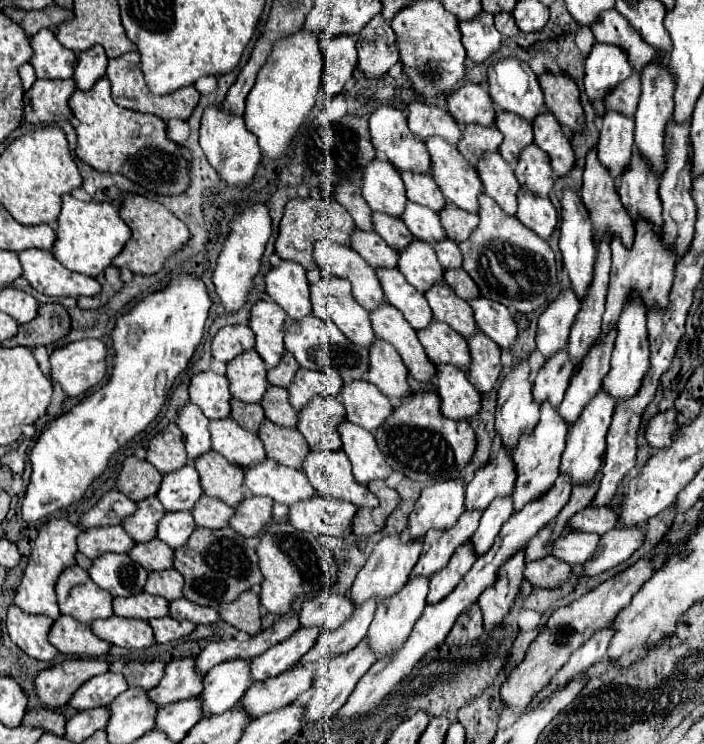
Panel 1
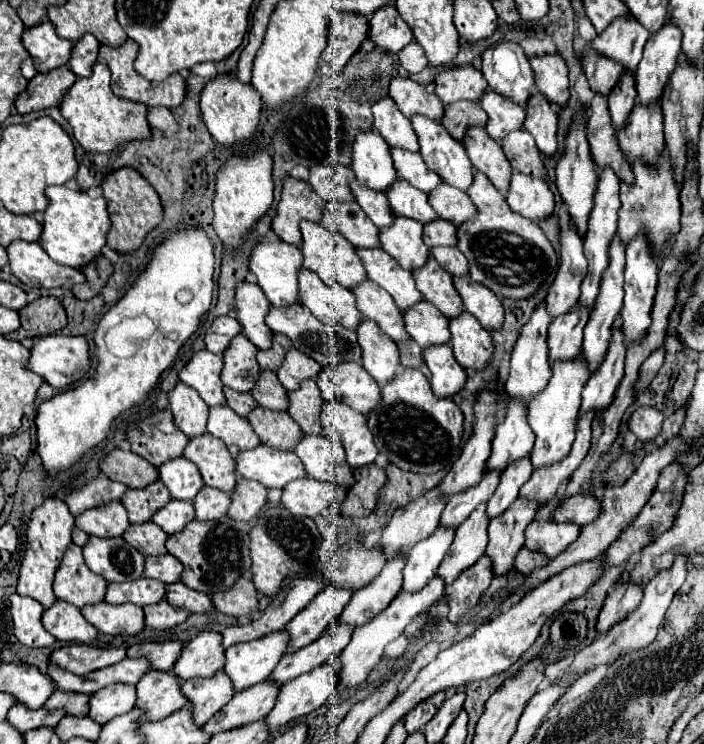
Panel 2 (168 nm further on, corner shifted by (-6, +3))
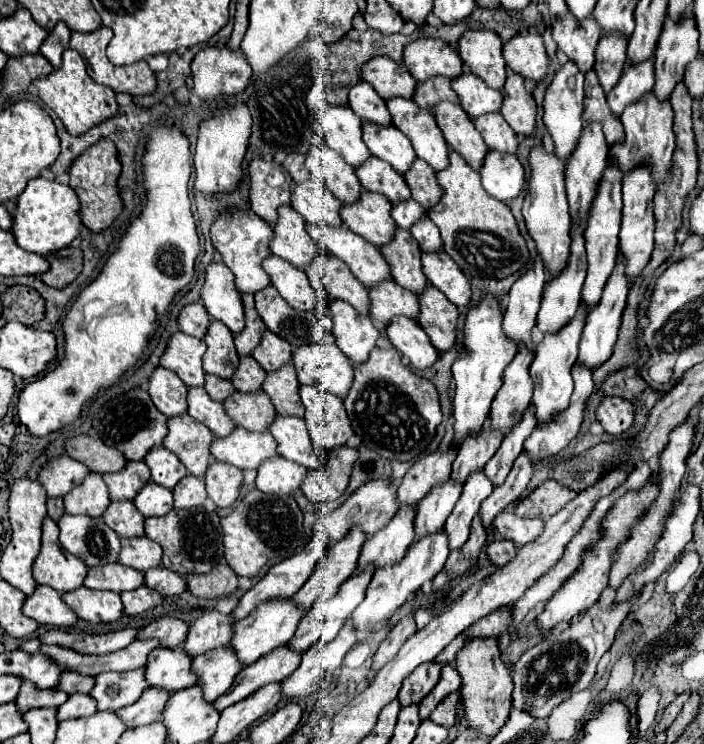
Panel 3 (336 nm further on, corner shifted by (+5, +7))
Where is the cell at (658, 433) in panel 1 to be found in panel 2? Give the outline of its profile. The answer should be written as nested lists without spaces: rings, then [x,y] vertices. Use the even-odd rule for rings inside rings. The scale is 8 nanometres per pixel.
[[[638,408],[630,416],[628,426],[638,436],[638,440],[652,442],[652,440],[656,440],[656,436],[660,436],[662,422],[664,422],[664,414],[660,410],[656,410],[656,408]]]

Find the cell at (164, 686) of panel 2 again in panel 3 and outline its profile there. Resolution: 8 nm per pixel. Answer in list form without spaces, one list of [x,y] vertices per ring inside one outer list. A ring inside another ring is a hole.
[[[155,648],[147,660],[145,678],[149,686],[177,692],[197,684],[197,676],[191,670],[193,658],[183,648]]]

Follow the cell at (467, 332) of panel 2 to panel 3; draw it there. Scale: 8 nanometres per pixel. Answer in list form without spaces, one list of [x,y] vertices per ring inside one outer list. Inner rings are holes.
[[[429,284],[425,286],[423,292],[417,294],[417,298],[419,298],[417,324],[421,324],[425,334],[429,334],[431,344],[439,352],[451,350],[455,342],[453,324],[457,324],[457,318],[459,318],[457,306],[451,300],[447,300],[441,290]]]

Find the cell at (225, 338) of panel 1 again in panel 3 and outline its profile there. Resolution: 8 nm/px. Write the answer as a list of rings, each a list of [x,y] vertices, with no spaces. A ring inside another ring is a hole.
[[[201,302],[187,304],[179,312],[179,318],[177,318],[179,330],[185,332],[185,334],[189,334],[189,336],[195,336],[195,338],[203,338],[205,336],[205,330],[207,330],[209,322],[211,322],[211,318],[205,312],[205,306]]]

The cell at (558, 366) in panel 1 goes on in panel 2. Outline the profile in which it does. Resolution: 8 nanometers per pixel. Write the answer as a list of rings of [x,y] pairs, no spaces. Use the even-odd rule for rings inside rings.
[[[580,304],[566,316],[556,318],[548,328],[548,360],[572,362],[582,350],[582,330],[588,322],[588,312]]]

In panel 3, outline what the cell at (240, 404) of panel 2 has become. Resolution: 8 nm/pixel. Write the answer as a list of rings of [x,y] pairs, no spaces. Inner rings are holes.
[[[207,374],[205,376],[205,386],[203,386],[217,402],[223,402],[225,398],[229,398],[233,392],[235,392],[235,388],[233,388],[233,384],[229,382],[229,380],[225,380],[225,378],[217,378],[217,376],[213,376],[213,374]]]

